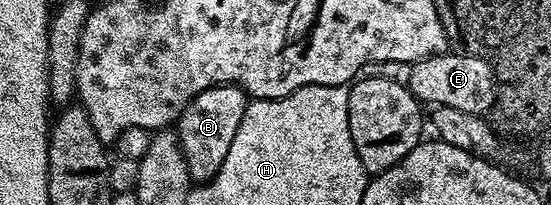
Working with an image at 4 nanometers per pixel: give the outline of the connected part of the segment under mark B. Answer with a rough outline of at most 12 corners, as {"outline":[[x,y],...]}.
{"outline":[[221,83],[178,120],[188,178],[208,183],[242,125],[249,96]]}

